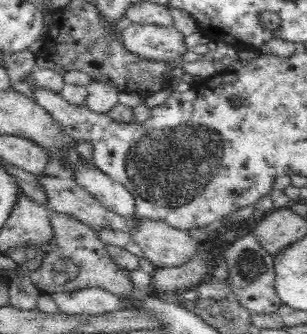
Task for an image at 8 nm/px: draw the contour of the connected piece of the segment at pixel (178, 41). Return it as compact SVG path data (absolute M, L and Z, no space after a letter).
M130 24L120 32L120 40L124 48L130 50L132 54L138 54L140 58L158 60L158 62L172 62L188 50L184 46L186 38L176 28L164 28L164 26L152 26L152 24Z

